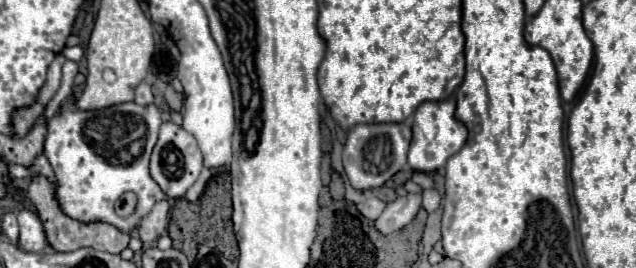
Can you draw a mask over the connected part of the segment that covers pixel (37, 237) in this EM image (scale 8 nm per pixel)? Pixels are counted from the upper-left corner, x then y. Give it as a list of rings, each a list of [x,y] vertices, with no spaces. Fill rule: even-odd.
[[[23,208],[17,214],[19,220],[19,228],[21,228],[21,236],[19,236],[19,246],[27,252],[41,252],[45,248],[45,232],[41,226],[41,220],[35,212]]]

